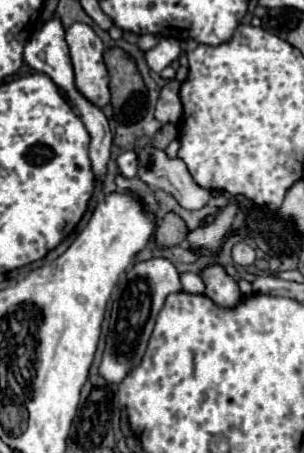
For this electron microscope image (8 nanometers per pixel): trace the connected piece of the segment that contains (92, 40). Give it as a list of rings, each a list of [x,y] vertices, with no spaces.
[[[73,23],[67,29],[67,45],[73,61],[75,89],[103,109],[111,101],[109,75],[103,63],[103,41],[89,25]]]

